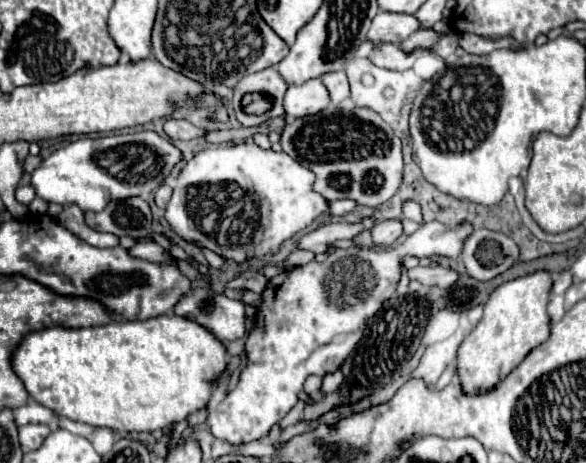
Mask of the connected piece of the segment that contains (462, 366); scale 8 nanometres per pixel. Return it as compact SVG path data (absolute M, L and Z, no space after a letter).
M536 271L526 277L518 277L510 283L502 283L494 295L484 305L484 317L474 327L474 331L462 341L458 351L458 377L462 383L462 389L466 393L482 393L494 389L534 347L544 343L550 337L550 315L548 315L548 303L550 303L550 291L552 291L552 277L546 271Z

